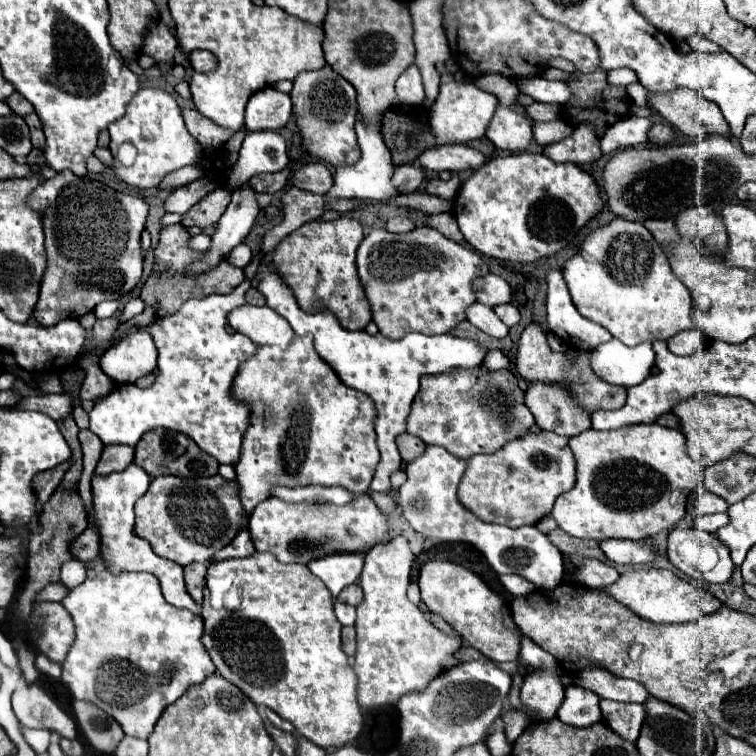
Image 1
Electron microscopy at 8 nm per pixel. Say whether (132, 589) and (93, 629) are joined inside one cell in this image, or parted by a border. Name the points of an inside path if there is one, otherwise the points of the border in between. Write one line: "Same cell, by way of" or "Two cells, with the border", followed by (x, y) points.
Same cell, by way of (117, 613)

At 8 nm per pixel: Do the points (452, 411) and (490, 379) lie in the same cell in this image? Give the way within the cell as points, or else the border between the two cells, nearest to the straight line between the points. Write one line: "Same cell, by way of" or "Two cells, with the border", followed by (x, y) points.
Same cell, by way of (475, 399)

